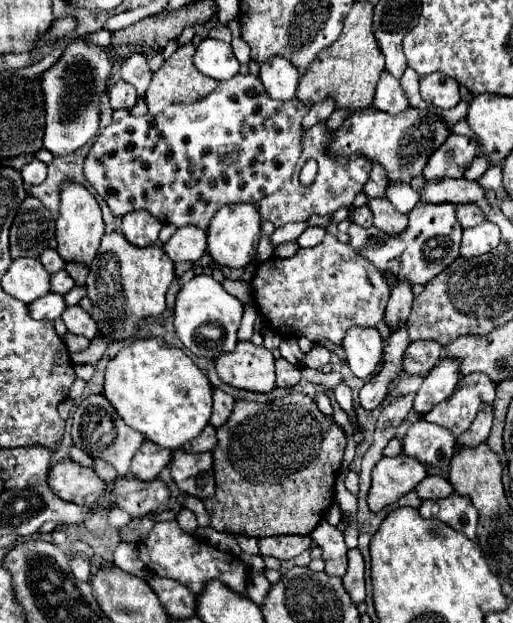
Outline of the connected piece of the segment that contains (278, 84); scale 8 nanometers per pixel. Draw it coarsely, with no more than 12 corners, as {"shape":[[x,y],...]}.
{"shape":[[283,56],[261,64],[259,78],[275,100],[291,100],[301,72]]}

